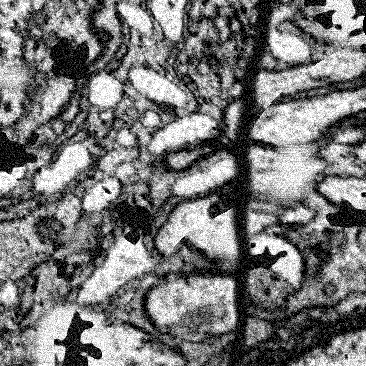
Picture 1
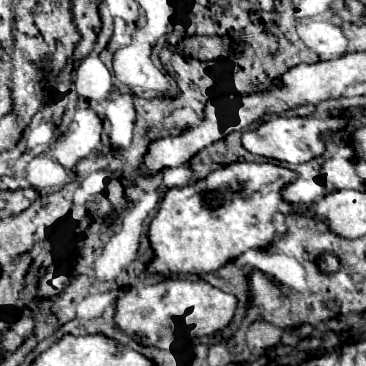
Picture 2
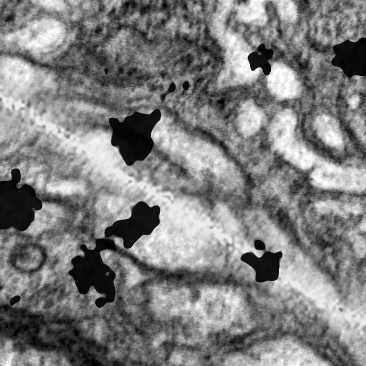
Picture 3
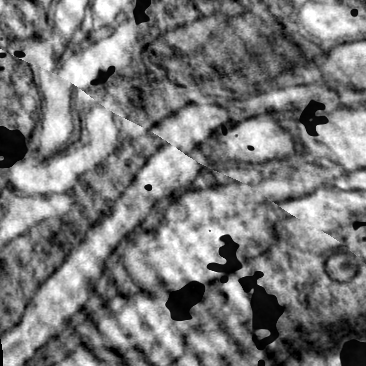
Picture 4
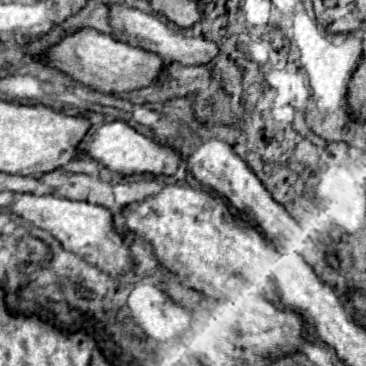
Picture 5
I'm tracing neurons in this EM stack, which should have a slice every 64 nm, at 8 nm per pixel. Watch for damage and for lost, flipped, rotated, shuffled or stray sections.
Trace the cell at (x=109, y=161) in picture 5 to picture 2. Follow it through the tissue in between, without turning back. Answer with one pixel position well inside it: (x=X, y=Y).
(x=295, y=140)

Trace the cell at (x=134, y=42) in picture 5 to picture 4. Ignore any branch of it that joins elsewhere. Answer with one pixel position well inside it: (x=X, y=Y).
(x=192, y=36)

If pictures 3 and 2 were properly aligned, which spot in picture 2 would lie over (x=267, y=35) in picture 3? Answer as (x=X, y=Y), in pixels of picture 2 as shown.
(x=105, y=31)

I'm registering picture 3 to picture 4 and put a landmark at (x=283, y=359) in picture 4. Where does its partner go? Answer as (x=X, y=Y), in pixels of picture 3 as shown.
(x=86, y=349)

